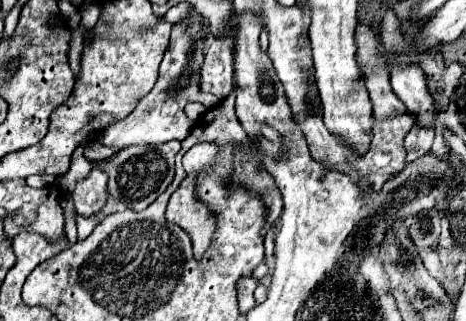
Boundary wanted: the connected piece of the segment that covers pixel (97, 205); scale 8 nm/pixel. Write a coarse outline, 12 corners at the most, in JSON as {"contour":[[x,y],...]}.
{"contour":[[94,167],[72,197],[80,217],[98,215],[108,199],[108,173]]}

